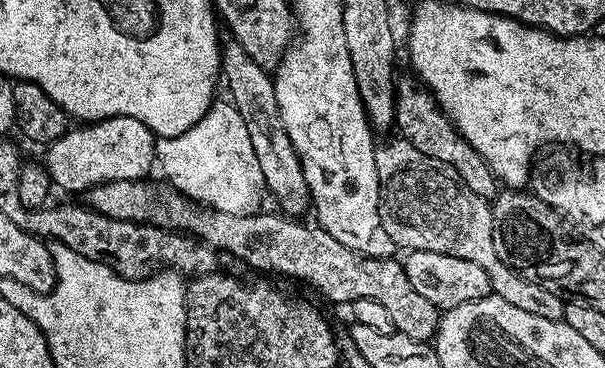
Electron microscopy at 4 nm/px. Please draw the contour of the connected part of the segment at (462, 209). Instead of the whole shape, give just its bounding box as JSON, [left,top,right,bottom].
[376,137,566,319]

